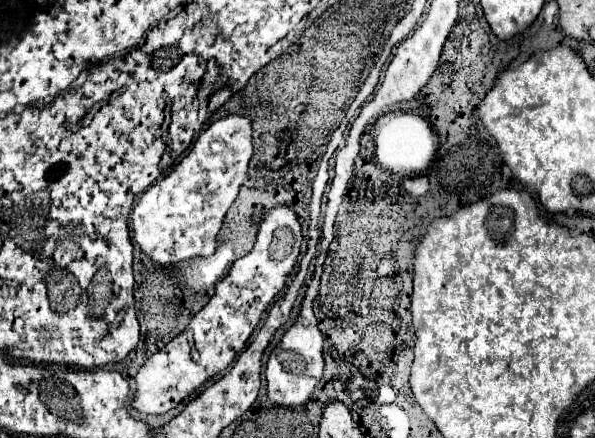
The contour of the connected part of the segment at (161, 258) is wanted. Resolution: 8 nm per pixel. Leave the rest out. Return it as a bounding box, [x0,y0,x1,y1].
[131,115,253,265]

